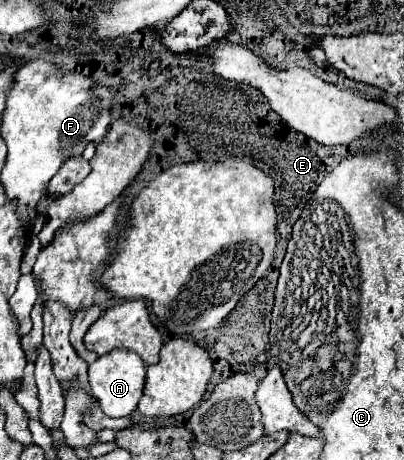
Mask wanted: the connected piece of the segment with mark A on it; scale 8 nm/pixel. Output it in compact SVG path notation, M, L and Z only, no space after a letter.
M116 349L116 351L110 351L110 353L98 357L88 367L88 377L90 377L92 395L98 399L102 411L108 417L128 417L136 409L140 397L144 395L146 365L136 353L126 351L126 349Z

